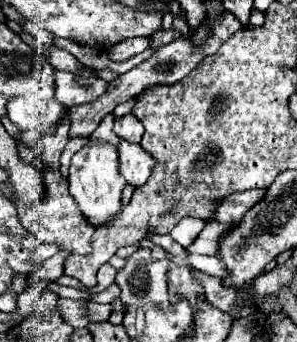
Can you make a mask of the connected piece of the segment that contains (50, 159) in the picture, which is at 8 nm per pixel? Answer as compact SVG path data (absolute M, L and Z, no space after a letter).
M65 107L65 115L59 121L59 125L43 137L43 145L45 145L43 159L51 169L59 169L59 157L61 157L61 153L63 153L67 141L69 141L69 127L71 127L69 107Z

